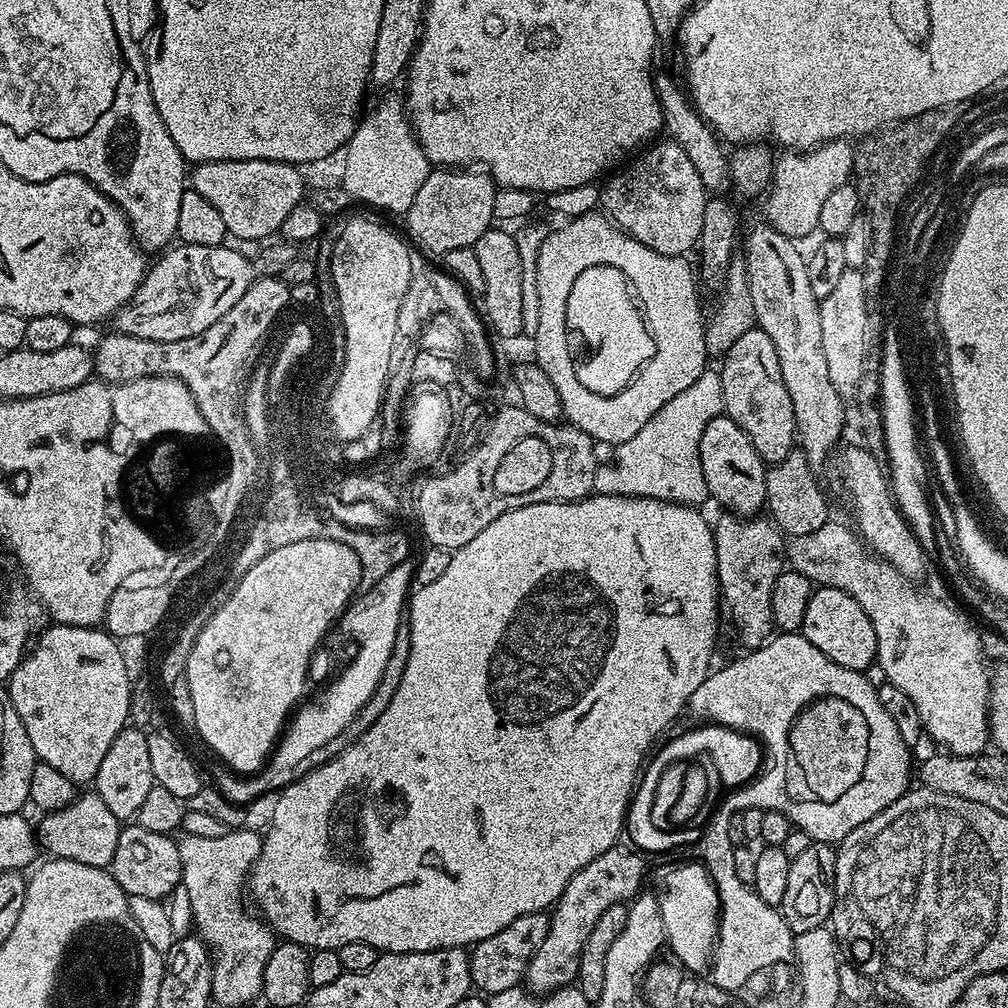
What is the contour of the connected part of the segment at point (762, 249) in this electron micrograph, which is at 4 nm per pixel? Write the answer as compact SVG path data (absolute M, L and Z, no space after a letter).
M759 222L748 232L748 237L743 237L742 248L744 244L744 257L742 263L745 272L748 274L748 293L750 294L750 302L754 302L754 314L756 315L756 327L760 328L770 337L770 342L774 342L774 350L778 353L778 366L782 366L782 382L786 382L786 390L790 390L790 402L794 402L794 418L796 419L796 434L798 437L799 447L802 449L806 459L814 466L827 465L830 457L837 451L838 445L841 443L846 420L844 420L844 404L845 401L838 394L838 390L834 390L834 382L830 380L830 370L826 367L826 353L822 350L822 318L820 317L820 301L814 298L814 294L810 290L810 278L806 278L806 270L808 262L805 253L796 249L797 241L790 236L784 236L777 228L772 227L767 222Z

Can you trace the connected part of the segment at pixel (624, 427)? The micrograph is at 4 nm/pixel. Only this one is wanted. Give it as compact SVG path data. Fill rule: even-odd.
M596 210L569 219L561 228L553 227L549 231L538 254L538 265L546 265L547 260L564 260L566 267L582 272L588 272L594 266L622 270L631 282L635 295L646 305L643 318L654 338L654 358L650 358L640 373L613 396L594 394L594 390L586 390L586 386L578 382L568 345L566 310L562 306L548 312L548 304L540 303L538 330L534 337L537 344L534 363L557 388L558 398L562 398L563 419L582 430L597 445L615 446L630 442L630 438L634 438L634 434L638 434L638 430L642 430L642 426L646 426L646 422L650 422L650 418L654 418L654 414L658 414L670 398L675 398L693 382L698 382L700 375L709 367L710 357L704 337L706 314L704 316L700 310L700 292L696 289L697 269L693 265L691 268L684 256L658 254L658 250L642 246L642 242L627 236L618 225Z

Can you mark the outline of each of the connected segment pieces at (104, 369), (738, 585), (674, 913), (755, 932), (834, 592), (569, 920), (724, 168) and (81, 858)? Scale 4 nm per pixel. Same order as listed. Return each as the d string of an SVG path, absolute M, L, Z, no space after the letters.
M262 276L238 298L231 310L226 310L210 330L194 338L178 342L150 342L120 333L104 336L92 356L92 366L99 379L110 384L135 380L138 376L173 376L182 381L196 400L202 418L212 422L214 432L232 432L242 444L248 437L244 424L242 397L250 369L257 363L256 347L272 328L276 315L288 304L290 286L282 278Z
M720 514L714 520L712 537L716 551L716 580L720 584L723 607L736 623L736 636L745 649L767 644L774 632L770 594L774 582L786 568L786 537L771 519L749 518L735 514Z
M699 859L684 860L681 864L660 864L651 869L651 883L658 890L660 904L664 904L664 920L668 920L668 934L672 936L674 954L702 971L710 966L707 959L715 932L716 892L708 884L708 867Z
M720 888L720 892L724 892L724 944L720 944L720 964L716 964L716 976L720 976L720 984L732 984L732 980L743 980L760 965L786 956L794 947L794 933L784 921L783 911L758 898L757 893L744 896L744 892L736 892L736 888Z
M817 587L810 598L810 606L806 606L806 618L802 618L800 632L826 658L838 662L838 666L846 666L855 672L865 672L876 663L876 639L874 626L870 626L870 618L866 618L866 610L837 588Z
M617 842L610 846L610 850L606 850L606 854L598 854L594 862L582 866L582 870L578 870L578 874L574 874L574 878L566 882L566 890L562 890L551 909L546 938L528 963L526 984L533 993L556 992L559 988L569 987L575 981L586 938L590 938L598 918L602 918L602 914L605 910L610 910L610 906L628 904L635 900L641 891L640 883L646 880L644 859L645 853L635 845Z
M659 71L653 75L652 85L662 110L663 131L674 142L678 142L682 150L686 150L686 155L690 158L694 170L698 170L698 178L702 178L702 186L712 194L724 194L724 191L729 191L732 188L732 175L728 166L729 153L720 137L712 131L712 127L696 111L696 105L692 103L687 91L681 85L679 88L672 77Z
M95 790L77 795L64 808L57 812L41 815L38 820L38 844L49 857L70 862L82 862L86 866L108 868L114 858L114 850L118 847L118 834L122 822L114 814L110 814L106 802Z

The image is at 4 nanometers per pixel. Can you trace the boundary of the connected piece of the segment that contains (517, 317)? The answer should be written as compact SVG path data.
M499 227L489 228L486 234L482 234L482 238L478 238L474 247L478 263L482 265L482 275L486 278L482 293L482 312L486 317L487 327L497 337L500 335L501 341L512 342L515 336L519 337L522 333L522 258L518 258L515 235L511 231L503 232Z

